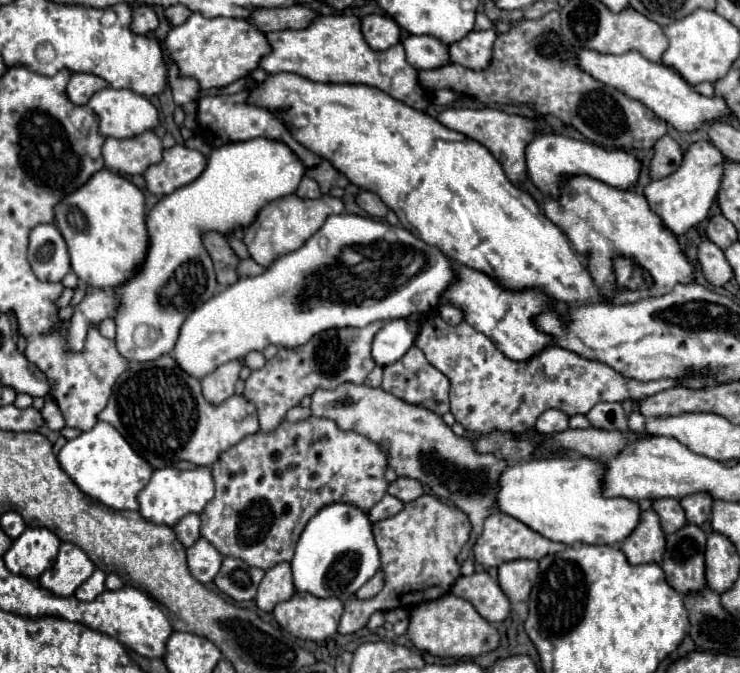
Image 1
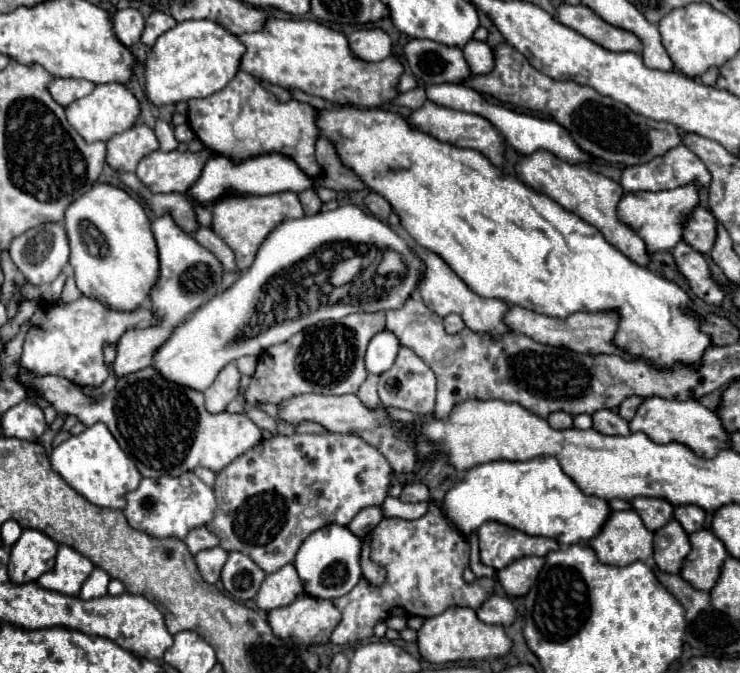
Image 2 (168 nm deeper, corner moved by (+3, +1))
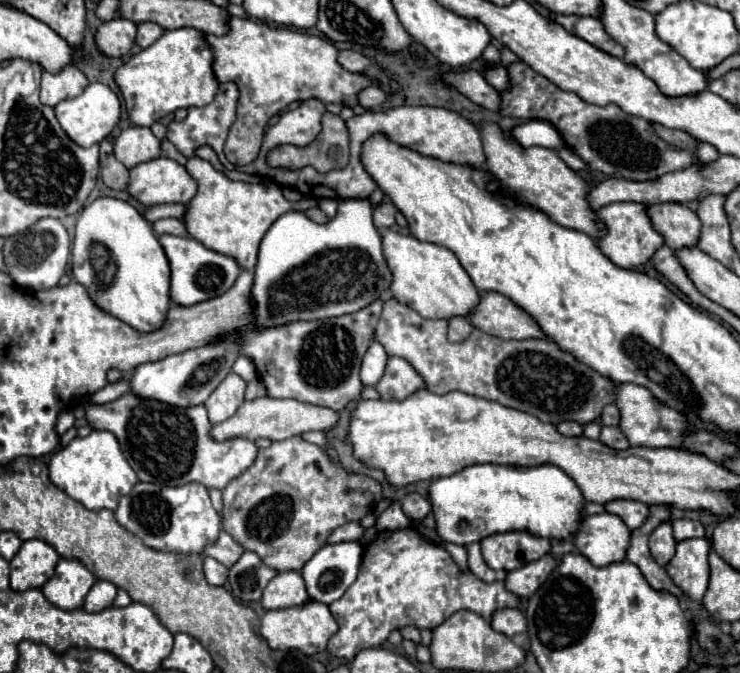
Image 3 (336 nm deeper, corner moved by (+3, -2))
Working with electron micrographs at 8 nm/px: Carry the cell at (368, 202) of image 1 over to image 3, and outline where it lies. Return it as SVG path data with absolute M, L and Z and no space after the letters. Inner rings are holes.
M382 201L376 209L374 209L374 225L376 229L388 229L394 227L396 223L396 207L392 205L392 201Z

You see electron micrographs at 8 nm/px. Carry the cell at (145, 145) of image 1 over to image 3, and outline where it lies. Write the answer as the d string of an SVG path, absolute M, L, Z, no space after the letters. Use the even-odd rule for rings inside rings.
M128 127L114 141L116 159L128 169L160 157L160 141L148 127Z

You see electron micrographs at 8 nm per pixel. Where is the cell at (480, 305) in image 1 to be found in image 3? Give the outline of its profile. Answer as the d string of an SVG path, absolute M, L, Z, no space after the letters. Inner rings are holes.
M386 229L382 233L382 253L384 253L384 259L386 259L390 273L392 273L392 283L390 283L392 297L398 299L398 303L408 305L414 311L418 311L422 317L428 317L428 319L450 319L450 317L456 317L456 315L466 317L478 305L478 299L480 299L478 289L470 281L468 273L462 269L456 255L452 251L448 251L446 247L422 243L414 235L402 235L398 231Z

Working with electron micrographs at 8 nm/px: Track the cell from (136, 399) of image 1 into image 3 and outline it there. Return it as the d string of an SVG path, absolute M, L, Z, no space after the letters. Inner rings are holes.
M126 393L114 403L92 405L86 403L86 419L92 429L104 429L116 435L122 453L140 481L158 485L186 485L198 481L208 489L224 489L232 479L246 471L256 455L256 443L236 437L228 441L214 441L210 433L210 421L204 413L204 405L196 407L168 407L158 401L146 401L134 393Z

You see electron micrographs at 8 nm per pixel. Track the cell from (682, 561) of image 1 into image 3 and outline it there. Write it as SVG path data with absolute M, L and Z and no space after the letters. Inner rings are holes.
M670 523L658 525L658 527L652 531L652 535L650 535L650 539L648 539L648 545L650 545L650 553L652 553L652 557L656 559L656 563L664 567L664 565L672 559L672 555L674 555L674 551L676 551L676 539L672 537L672 527L670 527Z

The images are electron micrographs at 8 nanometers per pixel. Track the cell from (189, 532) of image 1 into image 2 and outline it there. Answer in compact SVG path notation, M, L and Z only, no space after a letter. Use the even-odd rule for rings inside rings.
M192 528L192 530L186 534L184 544L190 548L192 554L196 554L196 552L200 552L200 550L218 546L218 538L216 538L208 528Z

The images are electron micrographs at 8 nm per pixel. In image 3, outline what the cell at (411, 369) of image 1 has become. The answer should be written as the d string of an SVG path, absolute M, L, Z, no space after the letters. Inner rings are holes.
M390 357L376 391L384 399L404 399L424 387L424 379L414 371L414 367L410 367L410 363L406 363L406 359Z

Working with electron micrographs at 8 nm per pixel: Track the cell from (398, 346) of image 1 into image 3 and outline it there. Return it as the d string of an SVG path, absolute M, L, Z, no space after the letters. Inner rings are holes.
M372 341L372 345L368 347L368 351L362 359L362 367L360 367L362 383L364 385L376 385L380 381L380 377L384 375L386 361L388 361L388 355L386 355L384 347L378 341Z

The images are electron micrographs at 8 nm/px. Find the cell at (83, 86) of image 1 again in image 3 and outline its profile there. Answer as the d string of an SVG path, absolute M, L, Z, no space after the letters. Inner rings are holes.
M66 65L58 73L44 71L42 85L40 85L40 101L44 105L56 107L62 99L80 95L86 85L88 85L88 81L76 65Z

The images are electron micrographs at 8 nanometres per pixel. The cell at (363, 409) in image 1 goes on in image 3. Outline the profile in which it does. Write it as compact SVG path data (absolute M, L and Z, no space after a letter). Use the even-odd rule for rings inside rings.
M262 397L254 401L246 401L230 419L226 419L220 425L214 425L210 429L210 437L218 441L234 439L234 437L244 437L250 441L256 439L270 439L270 441L282 441L294 435L302 435L306 431L328 431L338 423L338 413L326 407L316 407L316 405L306 405L296 399L272 399L272 397Z

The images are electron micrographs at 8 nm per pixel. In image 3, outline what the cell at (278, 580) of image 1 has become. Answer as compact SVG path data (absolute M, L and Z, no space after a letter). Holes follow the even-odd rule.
M282 571L278 573L262 593L264 609L282 609L296 607L308 601L306 585L300 571Z

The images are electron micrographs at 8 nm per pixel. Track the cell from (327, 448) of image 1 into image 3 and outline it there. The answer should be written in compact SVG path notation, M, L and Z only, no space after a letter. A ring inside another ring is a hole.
M290 437L272 443L268 449L260 449L256 463L222 491L222 529L230 533L246 551L258 553L268 567L276 571L300 571L304 563L312 559L312 555L326 543L328 535L336 527L350 521L360 521L364 515L374 511L380 499L382 485L378 481L346 473L342 467L332 465L332 461L318 445L308 443L302 437Z

